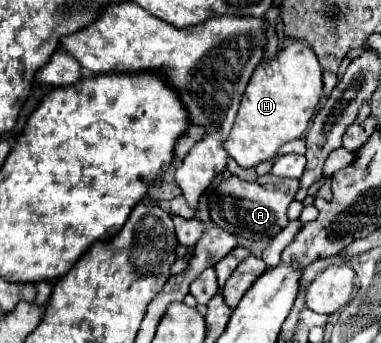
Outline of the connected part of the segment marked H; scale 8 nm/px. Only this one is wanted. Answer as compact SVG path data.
M293 42L291 46L281 48L277 58L255 68L243 94L233 130L223 144L225 150L241 168L253 168L265 160L277 158L277 152L285 142L303 136L319 108L321 94L323 68L315 58L315 52L303 42Z

